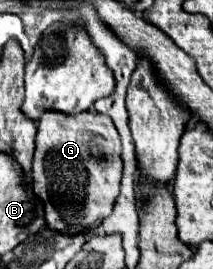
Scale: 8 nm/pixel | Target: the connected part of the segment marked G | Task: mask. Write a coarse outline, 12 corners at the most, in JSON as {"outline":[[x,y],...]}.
{"outline":[[97,111],[39,119],[47,227],[93,231],[119,195],[121,143]]}

